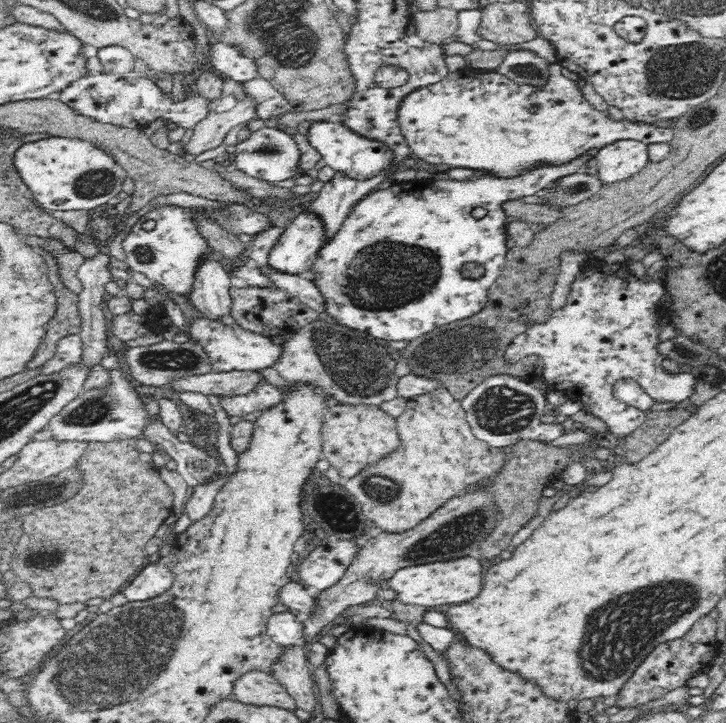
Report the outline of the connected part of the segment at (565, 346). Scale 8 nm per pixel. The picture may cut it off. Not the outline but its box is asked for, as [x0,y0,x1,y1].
[502,260,695,437]

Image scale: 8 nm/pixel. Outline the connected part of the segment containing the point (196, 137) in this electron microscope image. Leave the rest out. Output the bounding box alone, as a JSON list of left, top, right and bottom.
[180,77,258,156]

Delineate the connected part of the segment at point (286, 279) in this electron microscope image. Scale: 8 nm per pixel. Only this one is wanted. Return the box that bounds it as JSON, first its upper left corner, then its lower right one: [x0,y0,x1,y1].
[260,266,327,317]

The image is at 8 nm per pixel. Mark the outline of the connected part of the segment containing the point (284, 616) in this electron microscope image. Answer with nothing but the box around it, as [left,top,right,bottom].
[267,610,304,646]

